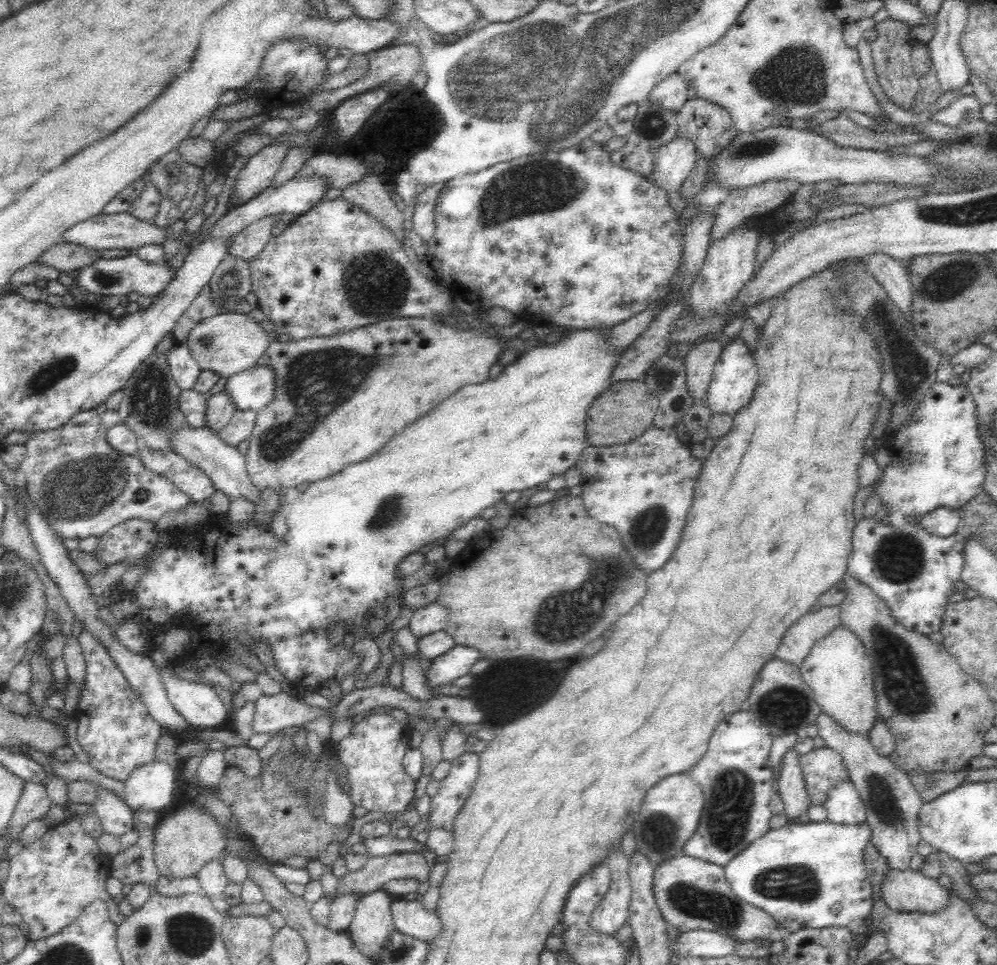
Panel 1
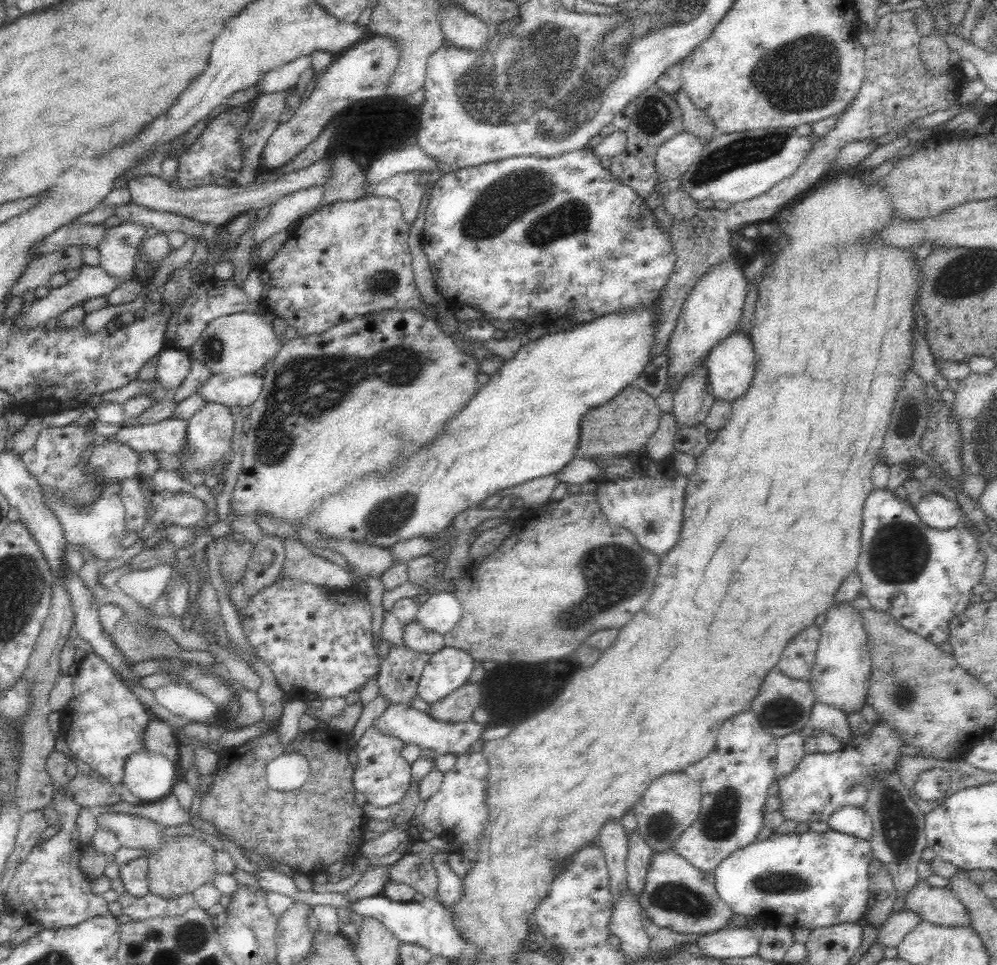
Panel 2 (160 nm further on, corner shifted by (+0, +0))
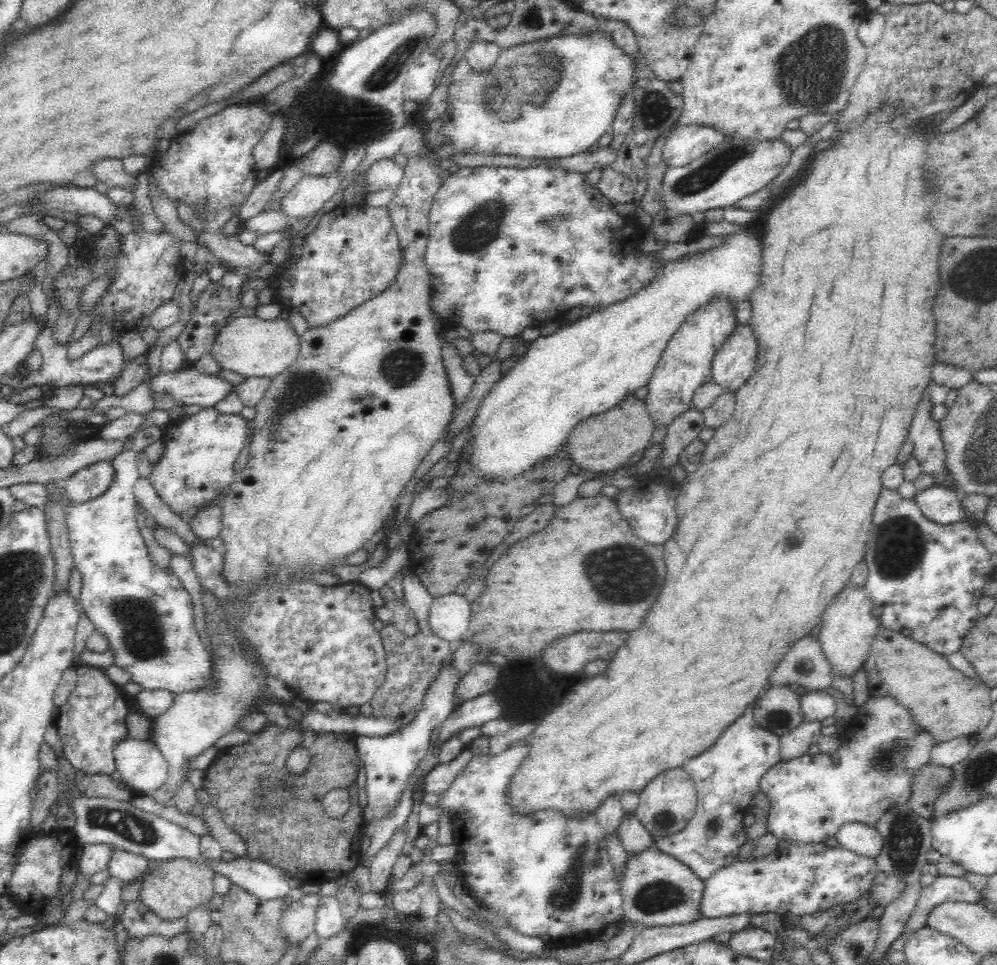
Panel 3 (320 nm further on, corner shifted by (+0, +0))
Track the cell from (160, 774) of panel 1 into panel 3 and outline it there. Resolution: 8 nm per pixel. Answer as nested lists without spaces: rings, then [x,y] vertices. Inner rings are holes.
[[[124,736],[112,746],[112,757],[122,782],[135,794],[148,794],[164,782],[168,765],[150,740]]]

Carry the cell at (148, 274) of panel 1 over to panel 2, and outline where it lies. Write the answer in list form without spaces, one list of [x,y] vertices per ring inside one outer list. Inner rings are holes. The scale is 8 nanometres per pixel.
[[[83,265],[78,278],[69,281],[68,284],[60,288],[49,289],[49,293],[45,298],[35,299],[32,302],[24,303],[21,311],[14,317],[12,327],[14,327],[16,333],[27,333],[36,327],[43,327],[50,319],[56,319],[59,314],[68,310],[70,306],[78,305],[80,300],[98,298],[98,296],[106,297],[119,284],[120,281],[108,275],[100,265]]]

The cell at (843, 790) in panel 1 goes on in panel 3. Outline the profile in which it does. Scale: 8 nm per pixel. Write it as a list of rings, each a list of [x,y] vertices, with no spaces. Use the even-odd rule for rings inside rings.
[[[862,823],[843,824],[837,835],[839,847],[860,857],[876,860],[884,847],[883,837],[877,828]]]

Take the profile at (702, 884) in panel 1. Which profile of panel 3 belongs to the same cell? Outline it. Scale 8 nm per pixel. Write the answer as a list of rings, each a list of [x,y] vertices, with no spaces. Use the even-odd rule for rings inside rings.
[[[650,846],[636,854],[626,854],[624,876],[619,879],[622,895],[623,919],[638,928],[672,926],[698,920],[698,906],[704,881],[680,860]]]

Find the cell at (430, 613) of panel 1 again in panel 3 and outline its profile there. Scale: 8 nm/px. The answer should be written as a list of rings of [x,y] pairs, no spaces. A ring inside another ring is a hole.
[[[448,594],[433,600],[429,608],[430,629],[439,638],[455,645],[468,632],[471,620],[471,607],[464,596]]]

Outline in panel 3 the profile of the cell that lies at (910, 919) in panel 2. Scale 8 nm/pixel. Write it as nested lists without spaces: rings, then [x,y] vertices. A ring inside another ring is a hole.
[[[938,875],[932,884],[922,889],[916,908],[905,924],[905,931],[925,926],[932,909],[939,904],[948,901],[976,903],[980,898],[980,891],[976,891],[964,876]]]

